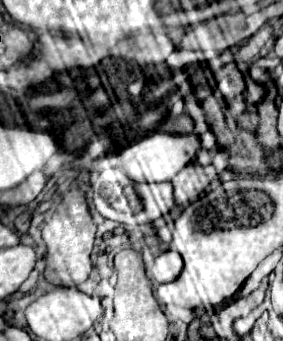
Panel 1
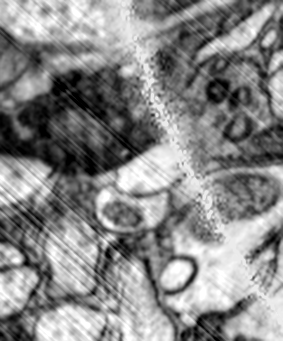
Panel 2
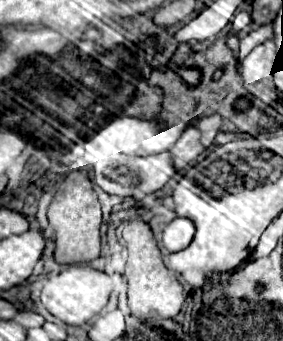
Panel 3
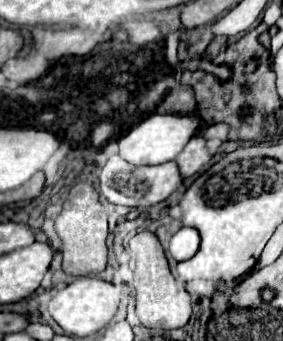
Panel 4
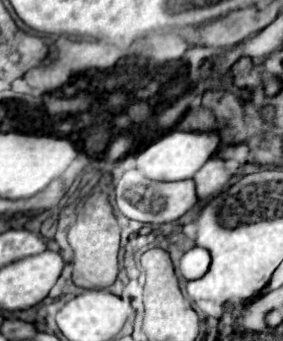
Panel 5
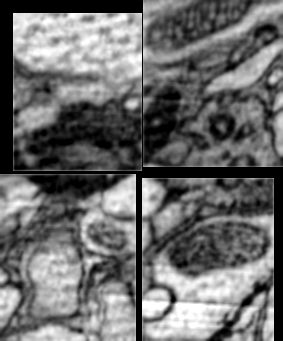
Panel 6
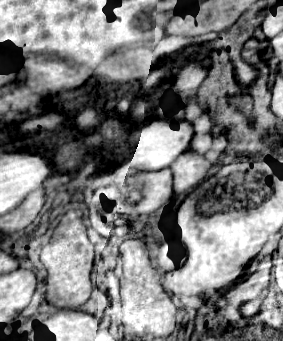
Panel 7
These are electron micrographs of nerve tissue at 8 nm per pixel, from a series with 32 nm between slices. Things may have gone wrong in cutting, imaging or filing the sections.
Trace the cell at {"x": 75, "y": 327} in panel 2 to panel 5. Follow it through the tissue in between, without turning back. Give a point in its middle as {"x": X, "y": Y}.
{"x": 92, "y": 320}

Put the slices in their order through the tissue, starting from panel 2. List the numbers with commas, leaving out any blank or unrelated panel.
2, 6, 3, 4, 5, 1, 7

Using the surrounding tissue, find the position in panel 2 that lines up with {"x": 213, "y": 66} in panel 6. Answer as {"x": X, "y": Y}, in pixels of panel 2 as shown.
{"x": 205, "y": 30}

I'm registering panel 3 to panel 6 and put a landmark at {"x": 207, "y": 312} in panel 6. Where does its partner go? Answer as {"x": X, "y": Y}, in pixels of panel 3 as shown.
{"x": 232, "y": 238}

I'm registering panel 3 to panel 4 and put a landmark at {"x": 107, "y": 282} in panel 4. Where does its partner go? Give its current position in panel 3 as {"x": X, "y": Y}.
{"x": 100, "y": 272}

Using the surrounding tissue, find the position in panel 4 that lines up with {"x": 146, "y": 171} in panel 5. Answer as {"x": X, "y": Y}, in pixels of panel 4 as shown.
{"x": 130, "y": 156}

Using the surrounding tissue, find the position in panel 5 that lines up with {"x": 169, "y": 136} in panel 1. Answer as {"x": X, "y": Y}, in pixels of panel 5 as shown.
{"x": 188, "y": 133}

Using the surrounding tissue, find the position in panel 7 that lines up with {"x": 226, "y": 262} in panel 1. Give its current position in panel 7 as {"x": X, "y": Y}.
{"x": 230, "y": 245}

